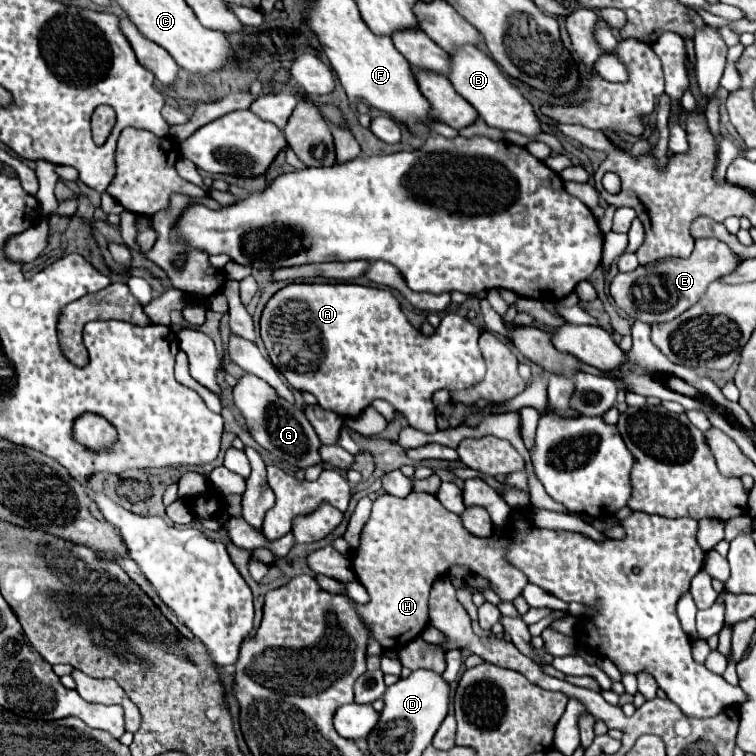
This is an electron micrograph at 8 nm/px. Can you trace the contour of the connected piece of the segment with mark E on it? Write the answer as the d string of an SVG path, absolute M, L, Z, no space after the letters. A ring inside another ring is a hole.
M716 238L696 240L696 248L690 258L664 258L646 266L638 266L634 272L616 274L610 282L610 294L618 308L626 312L632 320L640 322L670 322L680 316L684 310L694 306L700 296L706 292L708 284L730 274L740 260L734 252Z

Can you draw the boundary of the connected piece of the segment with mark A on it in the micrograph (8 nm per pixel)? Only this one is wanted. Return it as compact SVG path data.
M288 284L286 288L282 288L280 292L276 292L270 302L266 304L264 312L262 312L262 320L260 320L260 332L262 332L262 340L266 344L266 350L270 354L272 364L286 376L288 384L300 392L310 392L318 398L318 404L326 410L332 410L340 416L358 416L366 406L370 406L374 400L386 400L390 402L406 420L412 428L422 430L426 434L434 434L436 428L436 420L434 420L434 404L432 404L432 396L436 390L464 390L470 386L476 386L486 372L486 364L482 358L482 352L478 348L478 338L480 338L480 328L476 324L472 324L468 318L460 316L460 314L446 314L438 326L438 330L430 336L422 334L420 330L416 330L408 318L404 316L404 312L400 310L400 302L394 298L394 294L388 288L370 288L370 286L358 286L358 284Z

